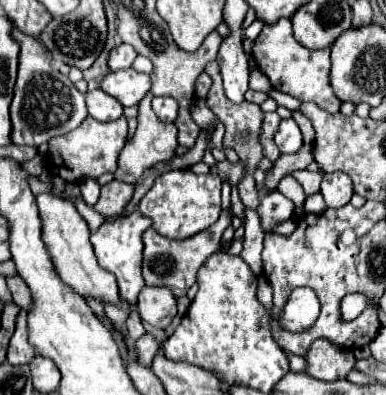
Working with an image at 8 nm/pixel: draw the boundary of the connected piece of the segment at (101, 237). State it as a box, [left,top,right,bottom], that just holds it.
[91,211,151,305]

